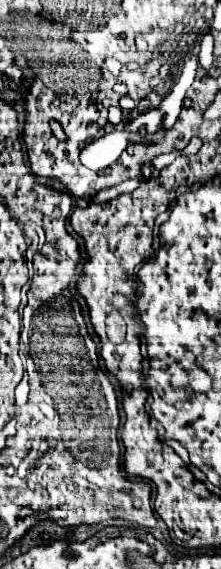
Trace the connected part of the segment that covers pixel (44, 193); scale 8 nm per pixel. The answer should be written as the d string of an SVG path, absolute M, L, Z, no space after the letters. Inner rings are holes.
M38 184L38 190L32 190L30 194L38 194L38 202L42 202L42 214L70 214L72 198L66 192Z

